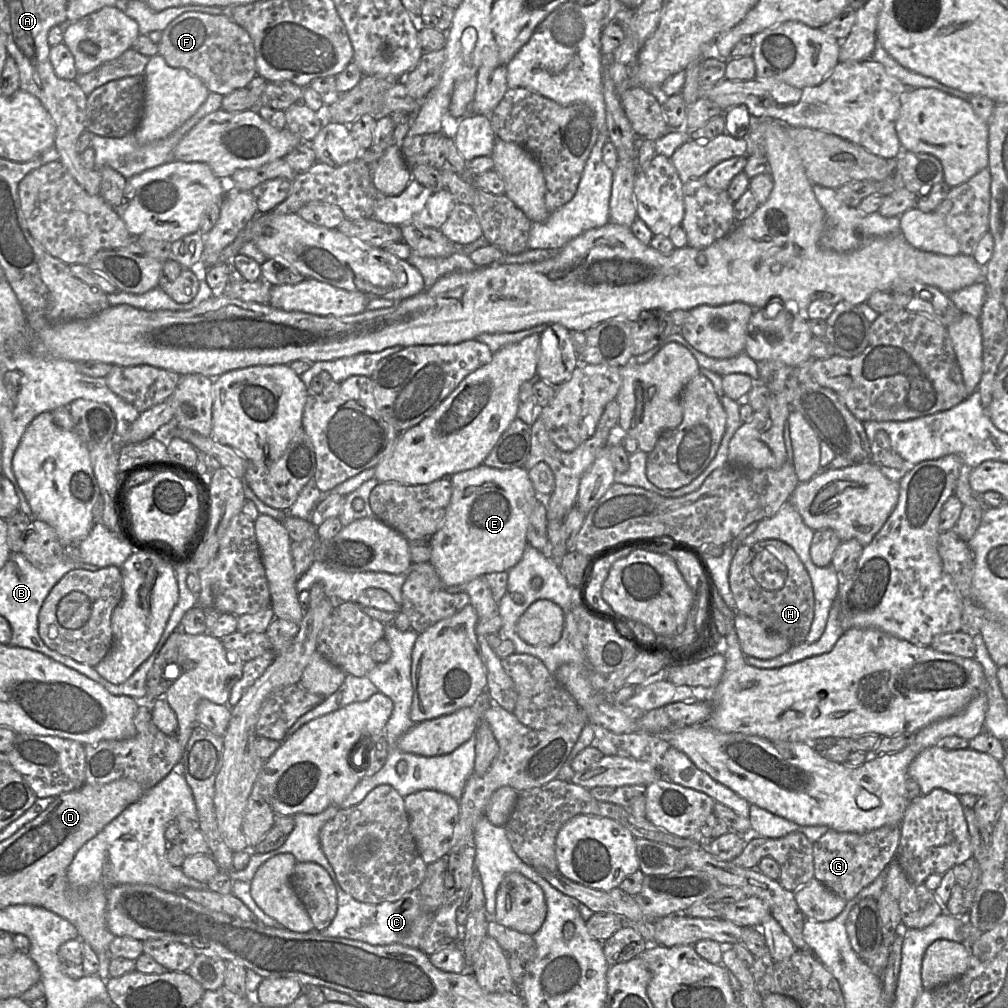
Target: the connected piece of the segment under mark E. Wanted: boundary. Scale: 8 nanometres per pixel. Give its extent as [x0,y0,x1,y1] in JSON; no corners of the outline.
[429,463,539,586]

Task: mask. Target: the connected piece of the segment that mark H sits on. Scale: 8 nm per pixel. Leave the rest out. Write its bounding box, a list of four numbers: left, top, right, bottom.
[729,539,814,645]

